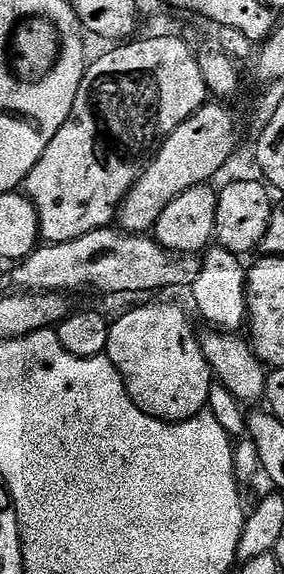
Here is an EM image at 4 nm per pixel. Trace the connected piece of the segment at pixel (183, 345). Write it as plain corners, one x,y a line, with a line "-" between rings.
159,301
156,305
143,305
140,309
131,309
110,322
106,357
117,367
133,403
141,407
150,417
162,421
188,421
208,408
207,400
211,397
213,374
211,365
205,359
200,334
195,334
187,313
179,305
170,305

